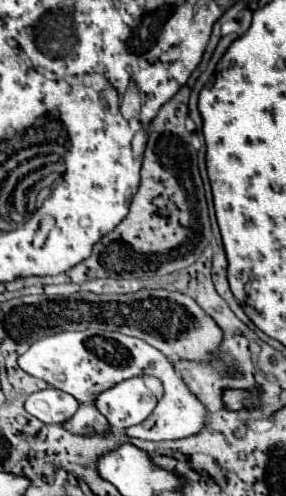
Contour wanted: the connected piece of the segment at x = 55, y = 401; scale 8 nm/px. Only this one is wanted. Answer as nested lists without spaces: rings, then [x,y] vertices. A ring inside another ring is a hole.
[[[47,387],[27,397],[25,409],[43,423],[65,423],[77,411],[77,401],[65,391]]]

